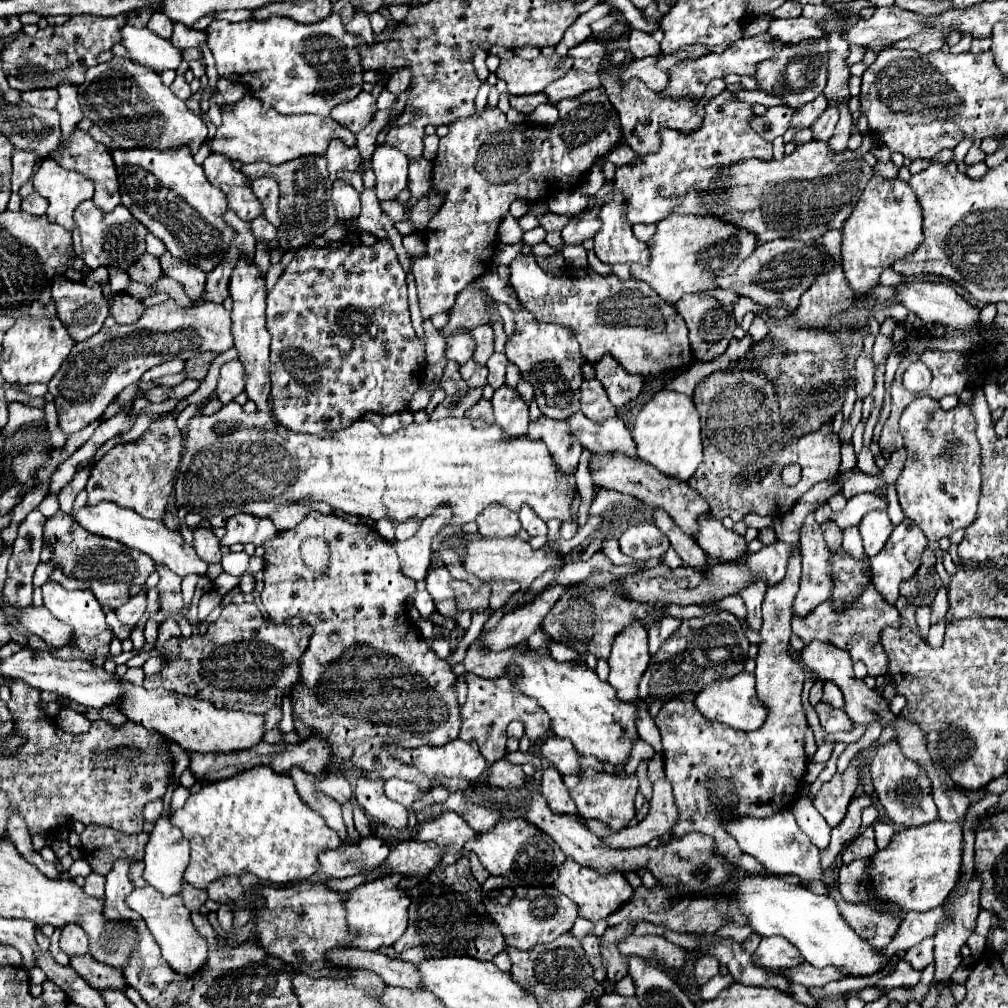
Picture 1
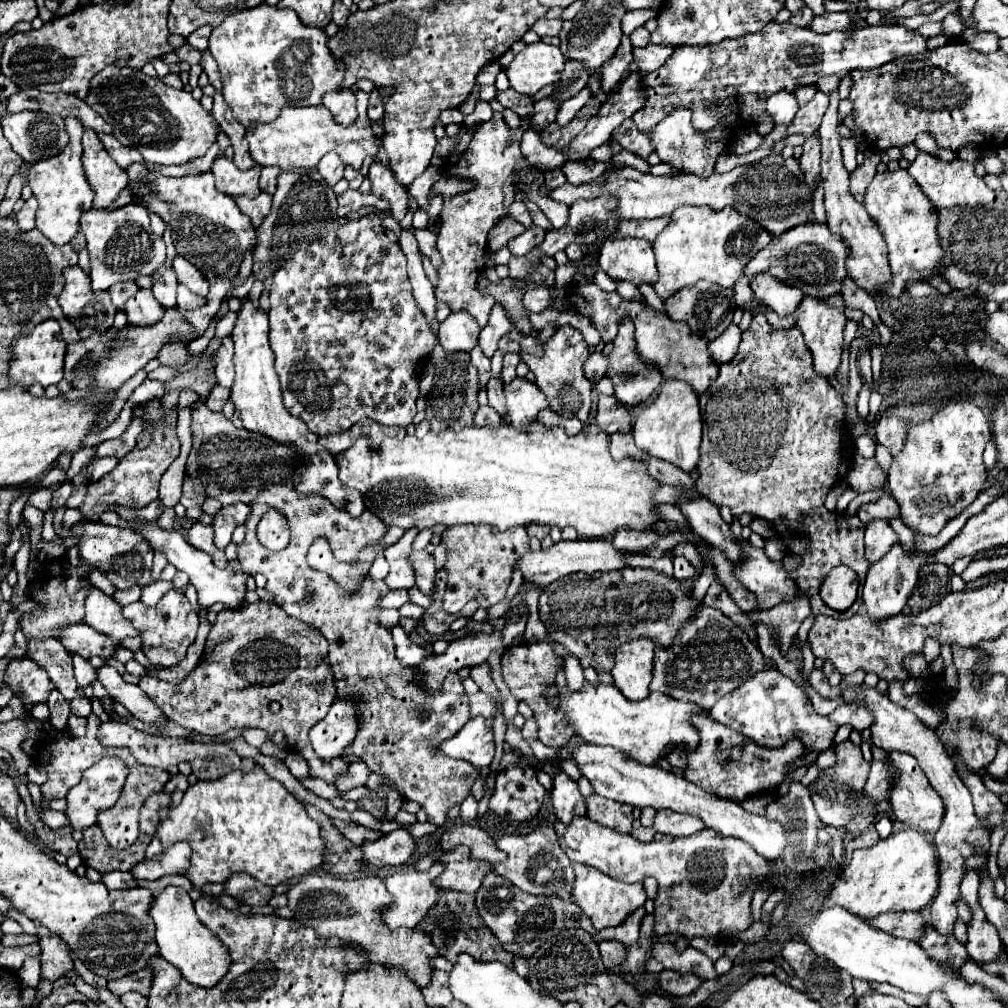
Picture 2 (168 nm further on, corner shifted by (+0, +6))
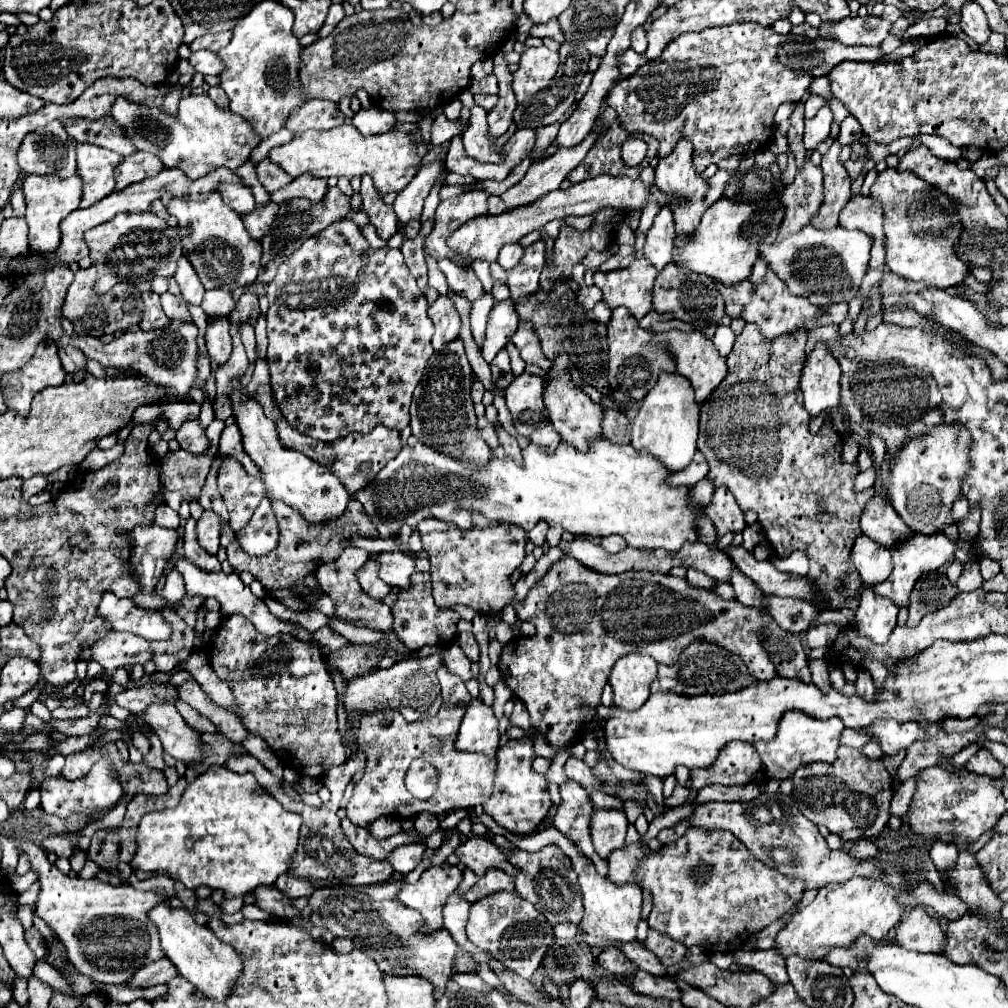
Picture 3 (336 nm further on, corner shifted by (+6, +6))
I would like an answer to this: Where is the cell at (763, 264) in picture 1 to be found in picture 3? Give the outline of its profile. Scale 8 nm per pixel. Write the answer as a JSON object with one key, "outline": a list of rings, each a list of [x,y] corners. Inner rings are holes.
{"outline":[[[806,224],[800,232],[776,240],[774,244],[760,246],[760,258],[766,260],[768,268],[786,282],[788,290],[796,296],[812,300],[812,304],[826,308],[836,302],[850,302],[868,272],[872,238],[860,230],[846,230],[842,226],[816,228]]]}

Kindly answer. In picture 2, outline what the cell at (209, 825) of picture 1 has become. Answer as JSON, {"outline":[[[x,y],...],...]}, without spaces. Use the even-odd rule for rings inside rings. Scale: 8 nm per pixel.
{"outline":[[[256,768],[246,776],[242,776],[240,772],[230,772],[218,780],[200,780],[192,784],[184,792],[182,802],[176,808],[170,808],[168,818],[158,824],[156,836],[160,838],[164,850],[166,846],[182,840],[190,844],[192,856],[186,876],[196,888],[202,888],[208,882],[224,884],[230,874],[236,872],[250,874],[252,878],[268,886],[278,886],[282,882],[290,882],[308,874],[324,860],[324,840],[320,838],[320,824],[306,814],[304,806],[278,780],[268,778],[262,768]]]}

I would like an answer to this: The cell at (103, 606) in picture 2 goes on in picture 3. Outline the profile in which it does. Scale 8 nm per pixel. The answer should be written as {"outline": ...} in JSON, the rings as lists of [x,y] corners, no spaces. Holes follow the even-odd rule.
{"outline":[[[104,592],[98,614],[114,632],[132,632],[144,640],[166,640],[170,626],[158,614],[158,610],[136,608],[130,598],[116,598],[112,592]]]}

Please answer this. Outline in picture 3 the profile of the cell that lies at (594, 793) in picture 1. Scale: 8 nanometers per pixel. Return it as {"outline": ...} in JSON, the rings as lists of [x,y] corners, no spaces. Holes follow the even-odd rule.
{"outline":[[[606,808],[592,810],[590,832],[594,850],[598,852],[600,858],[608,858],[610,850],[616,850],[616,846],[624,846],[626,828],[628,820],[624,810],[606,810]]]}

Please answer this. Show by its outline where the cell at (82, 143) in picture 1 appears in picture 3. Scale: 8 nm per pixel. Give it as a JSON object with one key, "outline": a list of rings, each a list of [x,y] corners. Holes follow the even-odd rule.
{"outline":[[[78,144],[76,154],[78,154],[78,174],[84,182],[80,208],[88,208],[114,190],[116,182],[112,174],[116,162],[120,162],[122,156],[92,144]]]}

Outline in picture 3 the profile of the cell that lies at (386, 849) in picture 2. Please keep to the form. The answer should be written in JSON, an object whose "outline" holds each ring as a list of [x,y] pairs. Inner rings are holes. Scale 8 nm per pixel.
{"outline":[[[402,844],[402,846],[396,846],[396,848],[386,856],[386,860],[390,862],[390,866],[392,866],[398,874],[406,876],[408,872],[412,872],[412,870],[418,866],[422,854],[424,854],[424,844]]]}

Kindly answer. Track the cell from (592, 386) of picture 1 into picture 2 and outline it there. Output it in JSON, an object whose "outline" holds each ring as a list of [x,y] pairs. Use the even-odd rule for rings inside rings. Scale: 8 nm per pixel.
{"outline":[[[600,396],[596,422],[608,434],[614,434],[614,432],[628,434],[632,430],[628,410],[614,396]]]}

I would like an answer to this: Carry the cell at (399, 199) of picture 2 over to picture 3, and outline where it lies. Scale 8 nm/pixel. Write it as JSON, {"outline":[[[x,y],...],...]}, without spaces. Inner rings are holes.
{"outline":[[[366,174],[362,176],[362,206],[364,212],[370,216],[370,222],[374,224],[378,236],[382,240],[388,240],[390,236],[394,236],[398,232],[398,218],[394,214],[394,206],[386,204],[382,200],[382,196],[378,194],[378,190],[374,188],[372,178]]]}

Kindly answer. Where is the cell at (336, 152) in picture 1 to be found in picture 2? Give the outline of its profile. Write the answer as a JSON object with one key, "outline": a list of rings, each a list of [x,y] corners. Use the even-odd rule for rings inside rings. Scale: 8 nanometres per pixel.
{"outline":[[[330,152],[330,154],[326,154],[320,162],[318,162],[318,166],[316,166],[316,170],[318,170],[318,174],[326,180],[326,184],[328,186],[334,186],[340,178],[342,178],[342,172],[344,172],[344,164],[340,162],[340,158],[338,158],[338,154],[334,154],[334,152]]]}

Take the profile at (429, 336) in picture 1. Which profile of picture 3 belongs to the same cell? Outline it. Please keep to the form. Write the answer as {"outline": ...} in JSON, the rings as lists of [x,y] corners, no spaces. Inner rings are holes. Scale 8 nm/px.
{"outline":[[[436,160],[432,164],[428,164],[426,168],[422,168],[414,178],[412,182],[398,192],[396,200],[394,200],[394,210],[396,210],[396,216],[398,220],[402,222],[402,228],[400,232],[406,232],[406,224],[414,218],[420,218],[420,212],[422,212],[422,206],[424,206],[424,200],[436,180],[436,176],[444,170],[444,160]]]}

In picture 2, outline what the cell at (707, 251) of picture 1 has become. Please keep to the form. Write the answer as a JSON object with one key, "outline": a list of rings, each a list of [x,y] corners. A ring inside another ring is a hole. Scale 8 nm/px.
{"outline":[[[680,206],[672,212],[670,224],[660,232],[654,242],[656,264],[660,278],[654,284],[658,296],[666,300],[676,290],[684,286],[692,286],[698,280],[708,280],[720,286],[734,286],[738,278],[744,276],[746,262],[750,262],[750,254],[760,248],[758,246],[758,226],[756,220],[738,214],[734,208],[726,206],[722,210],[710,210],[706,206]]]}

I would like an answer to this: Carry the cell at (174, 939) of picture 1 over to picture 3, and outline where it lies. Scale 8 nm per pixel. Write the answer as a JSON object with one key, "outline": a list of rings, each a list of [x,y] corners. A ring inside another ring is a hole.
{"outline":[[[160,902],[148,912],[148,918],[156,924],[160,932],[160,944],[166,954],[166,958],[176,966],[178,974],[184,976],[192,986],[196,986],[206,998],[214,1000],[224,1000],[230,994],[232,982],[236,982],[242,962],[232,950],[232,946],[220,942],[206,926],[198,924],[194,916],[182,906],[182,908],[172,908],[166,902]]]}

